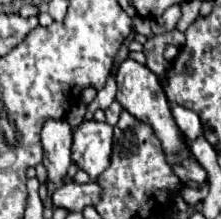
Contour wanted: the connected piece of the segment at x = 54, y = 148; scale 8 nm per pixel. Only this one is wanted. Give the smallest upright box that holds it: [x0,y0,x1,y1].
[41,119,71,183]

